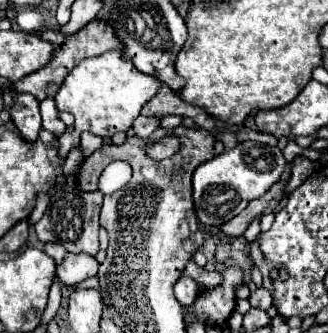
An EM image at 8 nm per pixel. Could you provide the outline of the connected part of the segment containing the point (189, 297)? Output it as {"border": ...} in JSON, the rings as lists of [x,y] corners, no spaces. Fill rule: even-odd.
{"border":[[[181,275],[179,281],[175,283],[175,297],[177,297],[179,303],[185,305],[185,307],[195,301],[197,291],[199,291],[197,283],[195,283],[191,277],[187,277],[187,275]]]}

